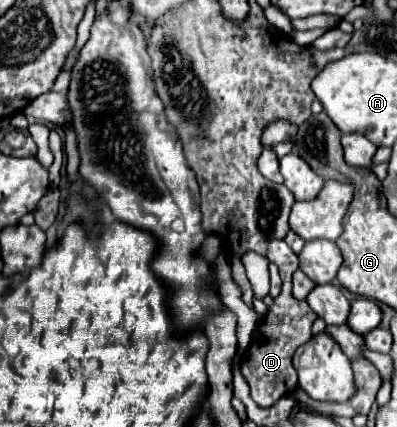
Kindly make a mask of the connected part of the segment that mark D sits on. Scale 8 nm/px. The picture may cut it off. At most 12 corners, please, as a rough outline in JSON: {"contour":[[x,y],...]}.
{"contour":[[270,240],[282,292],[242,356],[252,398],[270,408],[296,390],[292,354],[318,318],[292,296],[298,256]]}

